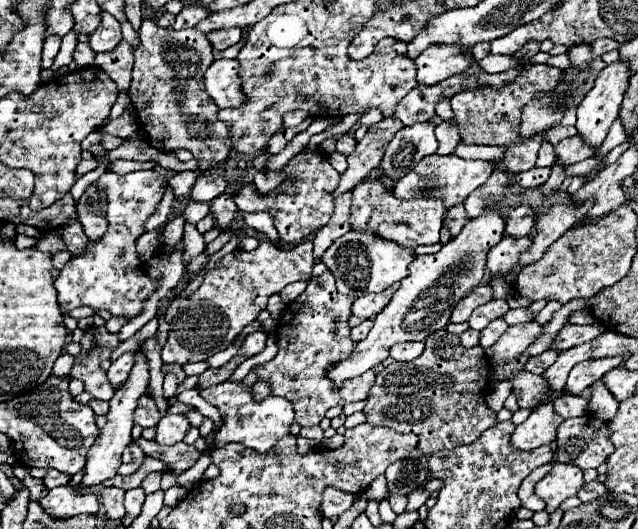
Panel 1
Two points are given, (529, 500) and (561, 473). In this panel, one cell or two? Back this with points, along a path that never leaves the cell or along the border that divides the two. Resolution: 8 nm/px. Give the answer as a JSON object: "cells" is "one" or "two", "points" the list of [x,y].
{"cells":"two","points":[[546,509],[546,503],[536,494],[535,487],[552,470],[553,463]]}

